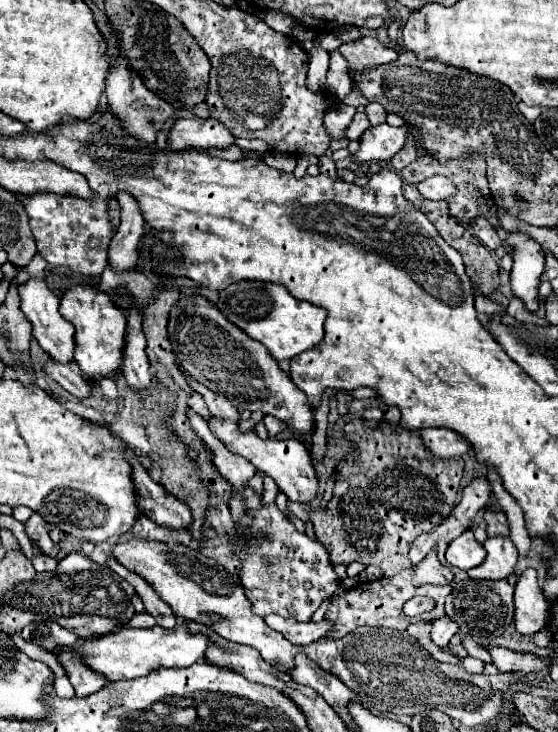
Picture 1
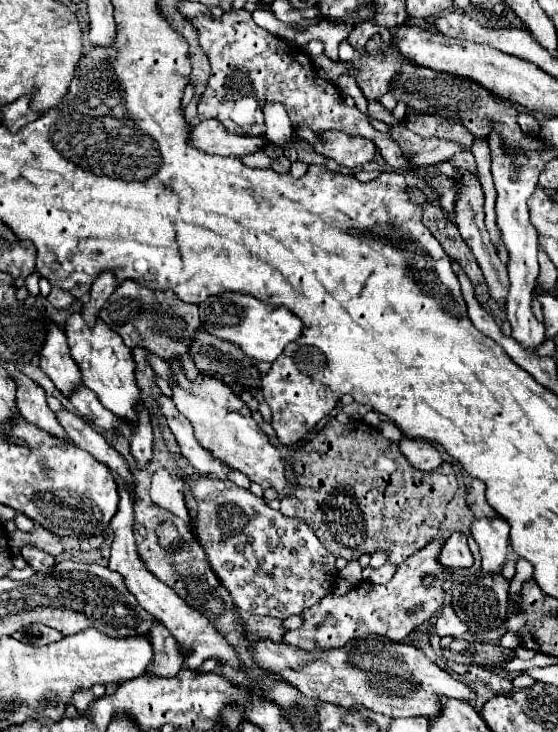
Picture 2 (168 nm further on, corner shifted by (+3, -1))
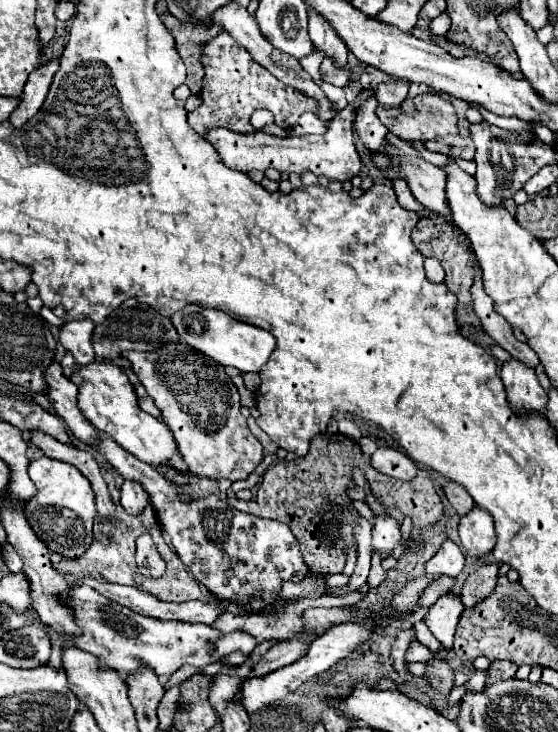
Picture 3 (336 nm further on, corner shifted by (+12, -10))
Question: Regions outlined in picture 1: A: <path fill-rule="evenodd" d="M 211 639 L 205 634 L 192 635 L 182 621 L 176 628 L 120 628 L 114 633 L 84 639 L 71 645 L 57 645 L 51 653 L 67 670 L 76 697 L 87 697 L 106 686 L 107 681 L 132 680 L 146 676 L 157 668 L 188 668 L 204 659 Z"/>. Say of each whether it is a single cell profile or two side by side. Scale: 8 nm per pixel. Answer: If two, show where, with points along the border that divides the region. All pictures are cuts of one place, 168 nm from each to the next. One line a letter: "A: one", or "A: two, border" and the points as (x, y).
A: two, border (63, 664), (60, 661), (60, 657), (64, 653), (76, 654), (82, 663), (107, 680)

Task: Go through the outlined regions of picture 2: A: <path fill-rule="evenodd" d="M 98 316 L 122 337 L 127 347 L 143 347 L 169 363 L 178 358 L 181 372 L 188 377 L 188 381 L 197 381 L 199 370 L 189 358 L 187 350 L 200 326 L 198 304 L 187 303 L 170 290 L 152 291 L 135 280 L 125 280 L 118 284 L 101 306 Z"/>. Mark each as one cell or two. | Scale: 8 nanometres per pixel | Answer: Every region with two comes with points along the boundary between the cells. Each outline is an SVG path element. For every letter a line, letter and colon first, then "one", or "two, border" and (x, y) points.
A: one

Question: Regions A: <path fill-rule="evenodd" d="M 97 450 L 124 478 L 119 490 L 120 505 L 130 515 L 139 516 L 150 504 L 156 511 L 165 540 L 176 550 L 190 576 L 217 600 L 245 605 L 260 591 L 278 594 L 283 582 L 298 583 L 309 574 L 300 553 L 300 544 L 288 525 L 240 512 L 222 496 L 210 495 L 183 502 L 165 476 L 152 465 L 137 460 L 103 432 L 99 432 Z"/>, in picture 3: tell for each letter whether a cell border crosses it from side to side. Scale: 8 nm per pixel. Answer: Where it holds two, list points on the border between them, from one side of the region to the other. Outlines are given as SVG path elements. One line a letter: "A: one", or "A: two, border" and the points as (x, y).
A: two, border (124, 480), (135, 481), (147, 495), (149, 503)

